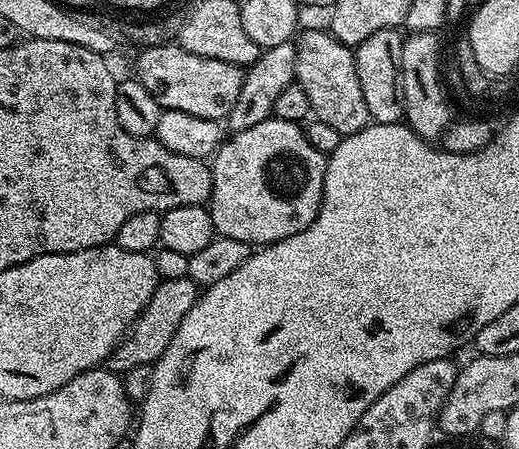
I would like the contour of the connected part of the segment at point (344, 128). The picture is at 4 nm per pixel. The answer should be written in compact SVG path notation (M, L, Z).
M321 29L302 32L296 38L296 84L307 91L307 99L311 99L311 113L316 120L335 127L335 131L342 135L357 133L370 124L370 120L367 103L363 103L363 91L359 88L359 75L355 75L354 50L335 40L332 33Z

